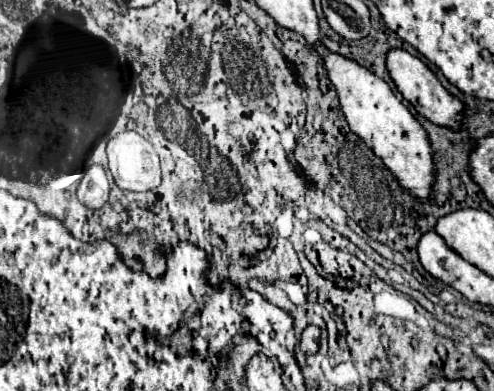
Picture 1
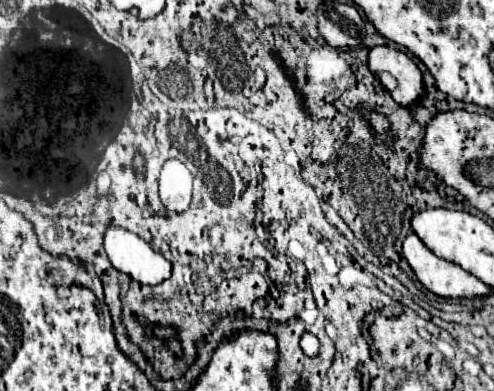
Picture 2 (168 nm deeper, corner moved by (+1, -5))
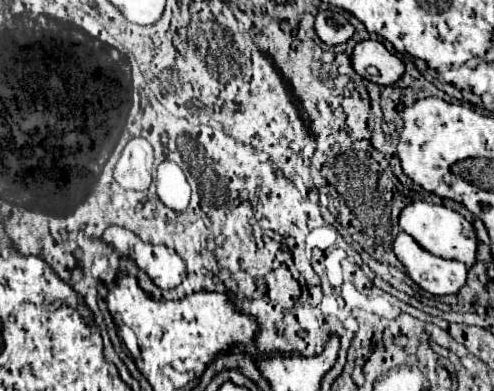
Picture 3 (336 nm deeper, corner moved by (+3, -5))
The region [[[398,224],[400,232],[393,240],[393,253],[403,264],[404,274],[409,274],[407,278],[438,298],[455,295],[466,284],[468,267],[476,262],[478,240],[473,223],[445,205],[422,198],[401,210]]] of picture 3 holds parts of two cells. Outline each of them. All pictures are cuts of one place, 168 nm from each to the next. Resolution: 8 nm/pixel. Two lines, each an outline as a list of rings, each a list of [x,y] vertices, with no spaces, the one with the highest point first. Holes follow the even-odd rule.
[[[428,199],[411,201],[399,214],[398,224],[400,231],[406,232],[421,246],[434,256],[448,260],[458,260],[466,267],[473,266],[476,262],[478,251],[477,238],[472,222],[464,216],[446,208],[445,205],[430,203]]]
[[[400,231],[393,240],[393,253],[404,266],[404,274],[422,290],[441,298],[444,295],[455,295],[466,284],[468,267],[458,260],[448,260],[434,256],[421,248],[409,234]]]

